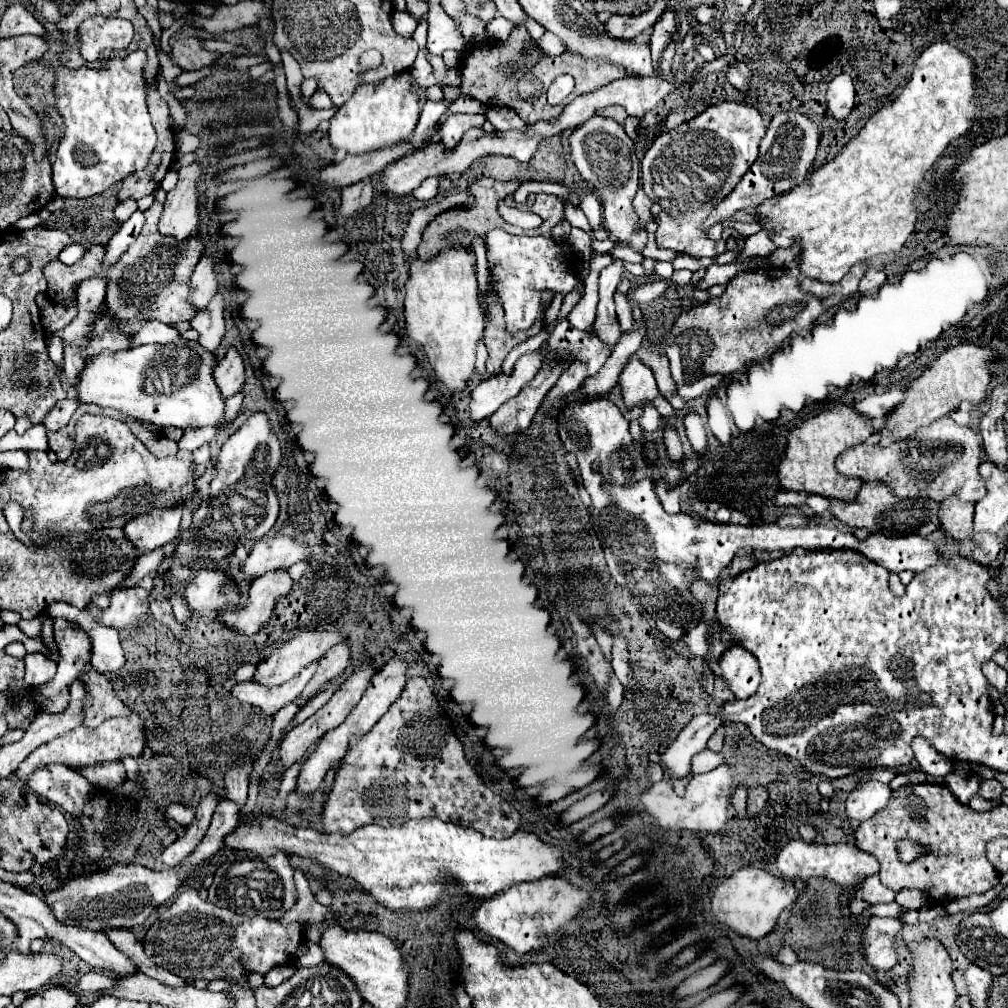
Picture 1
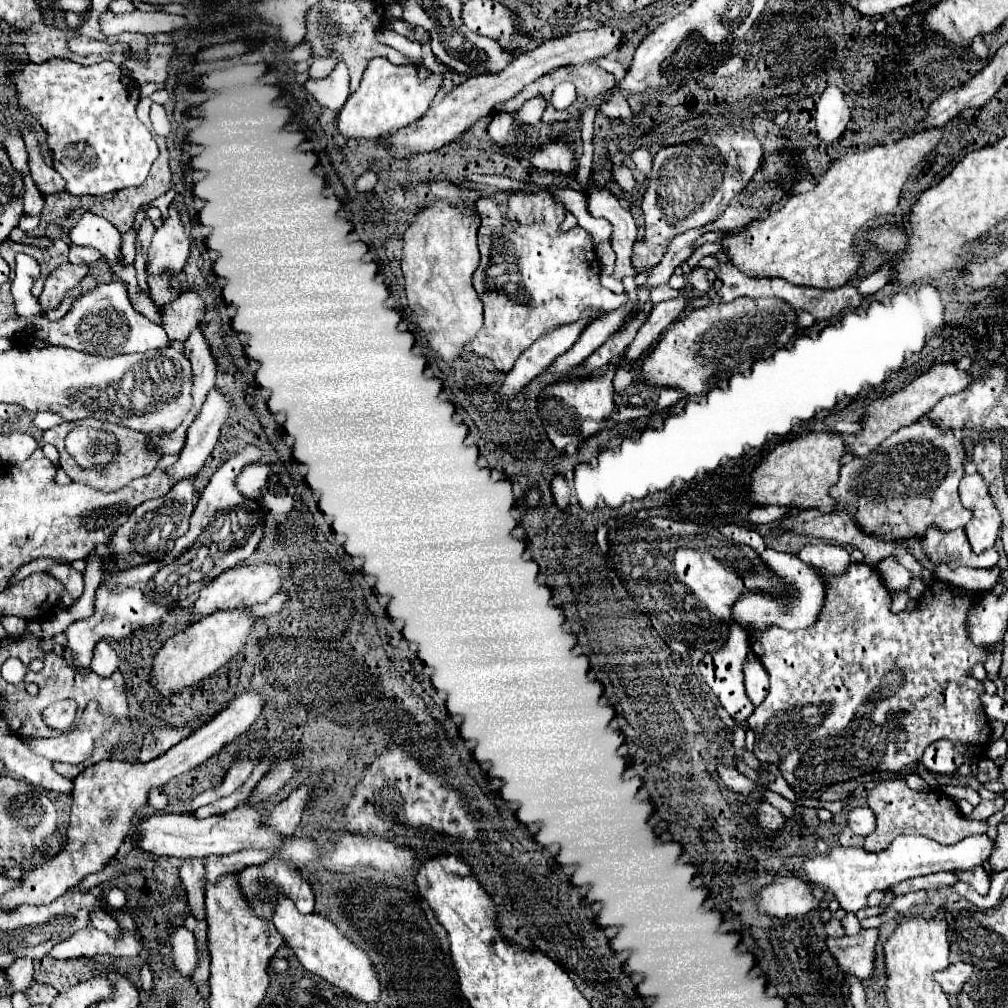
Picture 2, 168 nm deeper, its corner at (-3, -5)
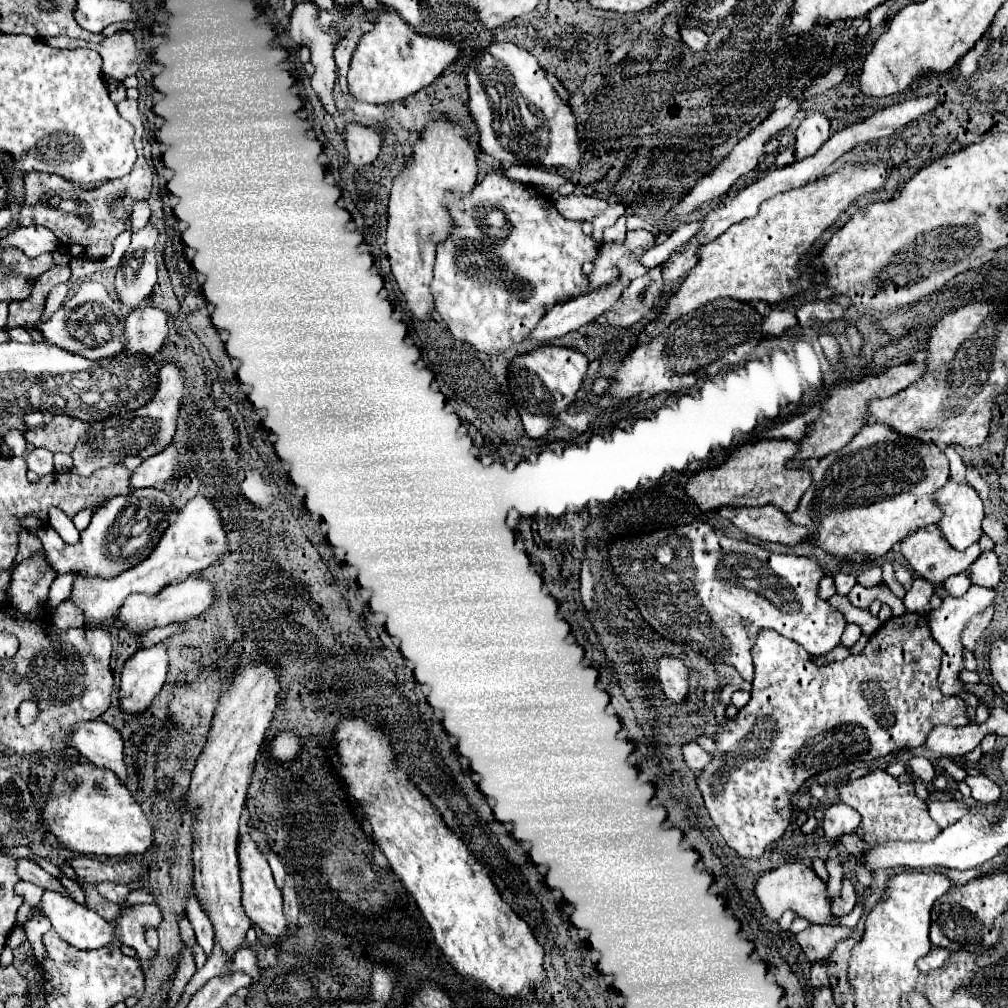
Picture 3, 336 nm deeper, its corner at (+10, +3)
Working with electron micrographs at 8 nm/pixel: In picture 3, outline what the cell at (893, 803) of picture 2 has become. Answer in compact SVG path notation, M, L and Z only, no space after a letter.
M875 770L863 778L841 782L839 798L851 808L859 810L861 824L857 836L865 842L885 842L885 840L933 840L941 834L937 822L929 816L927 802L921 800L913 784L899 784L885 770Z

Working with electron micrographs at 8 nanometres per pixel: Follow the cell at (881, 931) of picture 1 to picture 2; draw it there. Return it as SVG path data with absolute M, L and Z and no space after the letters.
M868 928L854 936L826 938L826 948L830 950L838 968L844 974L852 974L860 980L866 980L872 978L876 940L878 940L878 930Z

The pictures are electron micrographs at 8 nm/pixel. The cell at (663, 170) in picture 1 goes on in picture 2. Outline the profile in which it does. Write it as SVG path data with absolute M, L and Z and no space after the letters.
M726 128L722 132L708 132L702 144L680 144L662 148L654 156L652 176L642 200L646 234L634 244L632 264L636 272L654 268L670 240L686 230L702 228L716 220L718 212L746 188L762 162L760 140L746 130Z

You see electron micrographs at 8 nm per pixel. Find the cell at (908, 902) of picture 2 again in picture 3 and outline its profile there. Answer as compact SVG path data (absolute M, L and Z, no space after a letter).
M799 862L795 864L783 864L779 868L773 868L765 872L757 884L755 884L755 898L759 900L763 914L769 920L779 920L785 910L795 910L799 916L813 924L843 924L848 928L853 928L853 924L858 924L863 913L863 903L859 902L854 910L843 917L835 917L829 910L829 900L827 900L827 886L825 882L809 868Z

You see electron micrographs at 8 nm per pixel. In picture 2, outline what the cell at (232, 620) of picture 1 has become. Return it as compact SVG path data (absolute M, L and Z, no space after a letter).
M248 608L232 610L232 612L216 612L212 616L206 616L194 624L190 624L186 630L172 636L154 656L152 670L150 670L150 686L156 688L156 692L162 698L170 698L174 694L180 694L184 688L190 688L198 684L200 680L216 674L220 666L224 666L228 660L232 660L246 644L246 638L250 630L256 624L256 616L248 612Z

